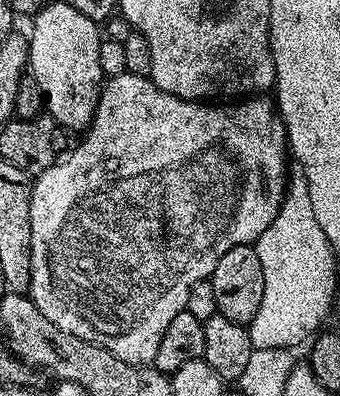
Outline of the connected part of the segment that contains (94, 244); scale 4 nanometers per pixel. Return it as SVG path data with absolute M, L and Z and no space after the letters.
M123 72L120 76L113 76L100 89L100 101L96 107L96 116L88 125L83 133L80 145L73 147L71 151L60 157L54 162L54 166L50 166L46 171L41 172L39 176L32 180L32 197L30 198L30 286L27 295L31 296L34 306L38 306L38 310L42 310L42 314L46 314L46 318L50 318L50 322L54 322L54 326L58 326L62 330L66 330L70 334L74 334L78 338L88 340L92 344L102 346L110 354L114 354L122 362L134 364L137 366L148 366L153 363L158 354L158 342L162 342L162 334L166 334L166 326L170 326L174 314L185 311L188 306L188 295L190 294L190 286L194 286L194 282L209 279L214 270L214 266L218 266L218 258L222 258L222 254L226 254L226 250L230 250L239 244L255 245L256 239L262 234L262 230L266 230L266 226L270 226L270 222L274 222L274 218L278 214L278 210L284 201L286 185L290 179L290 171L288 172L288 164L290 165L290 149L288 147L288 132L284 128L284 119L280 117L280 113L271 99L265 98L263 95L256 94L251 98L241 99L239 102L232 102L229 108L219 108L216 102L201 102L199 100L183 100L174 94L166 94L159 88L157 84L153 84L151 79L146 76L136 76L132 72Z

